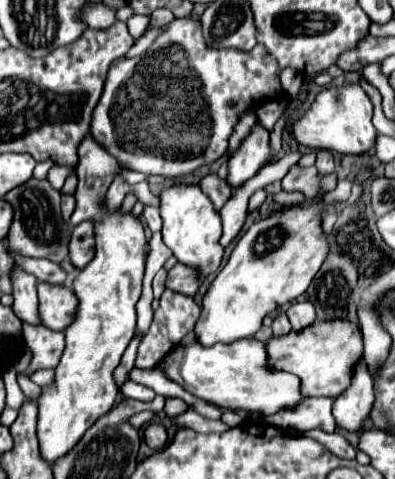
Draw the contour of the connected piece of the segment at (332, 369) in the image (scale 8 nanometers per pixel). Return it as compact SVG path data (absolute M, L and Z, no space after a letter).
M315 321L301 331L271 337L265 343L265 349L269 369L297 375L301 379L301 393L305 397L337 397L337 393L349 385L349 369L353 369L353 361L363 355L363 337L359 327L349 321Z

